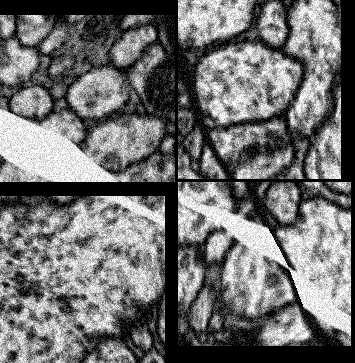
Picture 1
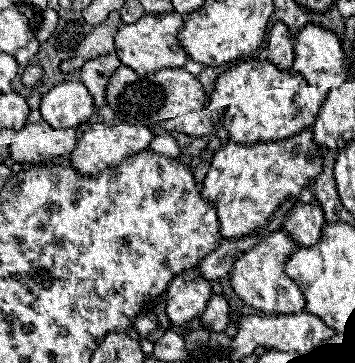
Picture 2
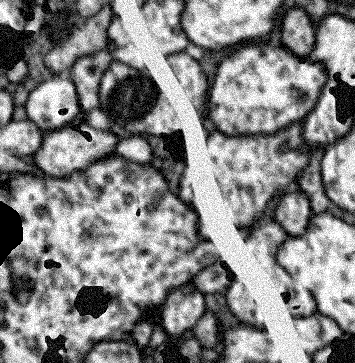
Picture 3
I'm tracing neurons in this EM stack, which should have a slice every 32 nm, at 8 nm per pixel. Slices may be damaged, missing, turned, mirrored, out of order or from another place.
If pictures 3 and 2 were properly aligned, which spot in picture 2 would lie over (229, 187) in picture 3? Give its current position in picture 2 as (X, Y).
(230, 199)

